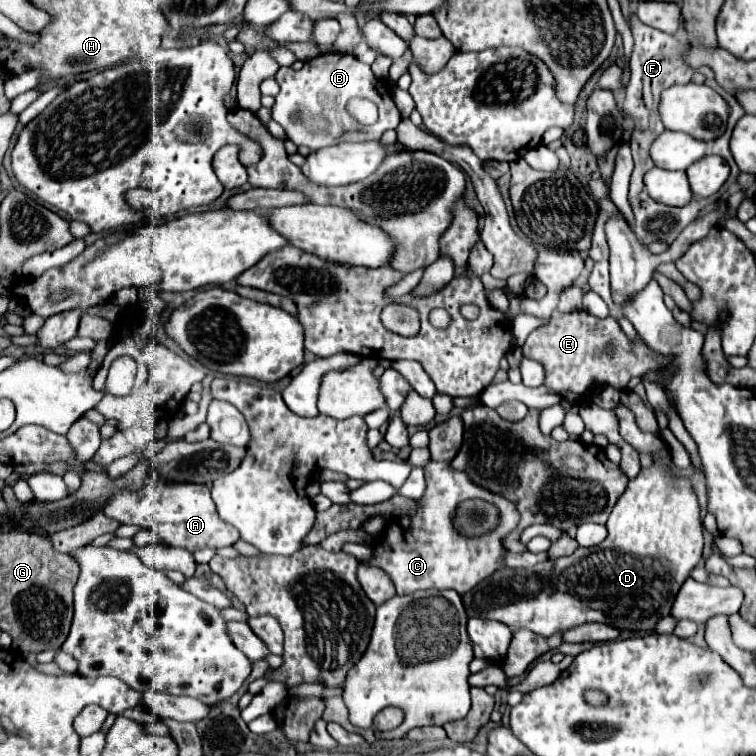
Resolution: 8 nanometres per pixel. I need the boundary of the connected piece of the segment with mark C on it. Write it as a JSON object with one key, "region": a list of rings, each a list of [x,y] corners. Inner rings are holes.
{"region":[[[430,462],[426,466],[426,494],[420,498],[420,510],[410,518],[410,526],[404,530],[402,536],[386,538],[386,546],[376,546],[376,554],[368,564],[376,564],[378,568],[386,570],[396,586],[398,594],[412,594],[414,590],[426,588],[452,588],[458,594],[466,594],[478,582],[488,578],[494,570],[502,568],[504,546],[502,538],[518,524],[518,512],[514,504],[506,502],[506,498],[498,494],[490,494],[480,486],[474,486],[466,474],[450,470],[448,462]],[[470,498],[480,498],[494,504],[500,512],[500,524],[482,534],[482,536],[466,536],[454,526],[454,516],[458,504]]]}

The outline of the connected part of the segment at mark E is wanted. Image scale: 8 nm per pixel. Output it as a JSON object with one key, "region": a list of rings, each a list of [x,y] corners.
{"region":[[[574,310],[570,314],[554,312],[550,324],[530,332],[526,342],[522,344],[522,354],[544,366],[544,386],[574,402],[584,400],[586,392],[594,386],[610,384],[616,388],[626,388],[630,378],[642,376],[650,370],[658,370],[672,362],[672,356],[654,354],[654,350],[650,350],[640,336],[630,340],[620,330],[614,318],[608,316],[606,320],[600,320],[584,310]]]}

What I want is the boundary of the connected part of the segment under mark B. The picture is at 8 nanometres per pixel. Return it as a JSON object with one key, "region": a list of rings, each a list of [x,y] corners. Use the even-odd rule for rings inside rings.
{"region":[[[322,54],[322,56],[316,56],[308,62],[304,62],[304,66],[300,70],[280,68],[274,78],[280,84],[280,92],[276,94],[276,102],[272,106],[272,118],[284,128],[286,138],[292,140],[296,146],[308,146],[312,150],[318,150],[318,148],[324,148],[330,144],[340,144],[340,142],[378,140],[386,130],[396,128],[402,120],[402,116],[392,100],[388,82],[376,78],[374,72],[370,70],[370,66],[360,62],[352,54]],[[352,98],[366,98],[378,106],[380,114],[372,126],[364,126],[348,114],[346,104]],[[290,104],[300,104],[302,122],[290,122]],[[316,116],[320,116],[328,122],[326,128],[320,132],[306,126]]]}

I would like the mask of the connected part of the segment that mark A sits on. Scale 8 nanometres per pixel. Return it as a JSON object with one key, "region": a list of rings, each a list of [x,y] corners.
{"region":[[[156,474],[150,478],[150,482],[138,490],[138,492],[118,492],[108,502],[106,516],[118,520],[120,524],[136,524],[146,530],[152,530],[156,536],[160,536],[162,542],[178,548],[186,548],[190,552],[198,548],[222,548],[232,546],[240,536],[232,526],[226,526],[218,514],[216,506],[210,498],[210,490],[206,486],[194,486],[194,484],[166,484],[156,478]]]}

